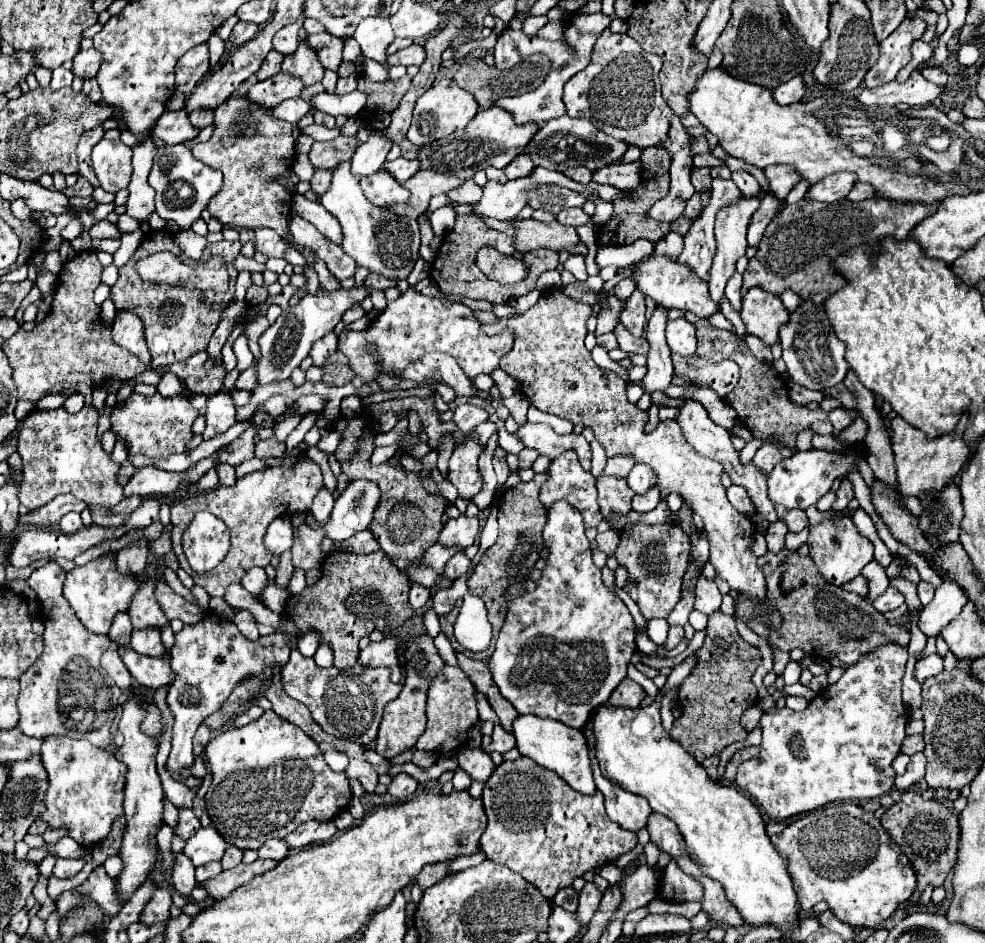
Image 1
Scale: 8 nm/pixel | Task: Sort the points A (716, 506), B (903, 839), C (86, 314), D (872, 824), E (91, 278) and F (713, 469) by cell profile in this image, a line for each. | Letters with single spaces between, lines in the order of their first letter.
A F
B
C E
D

